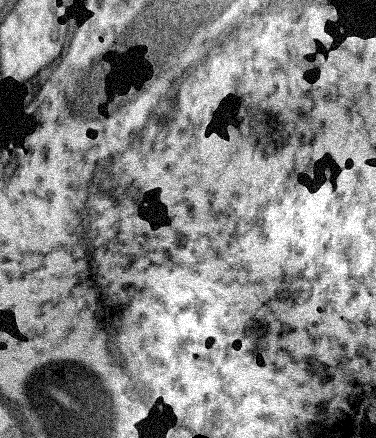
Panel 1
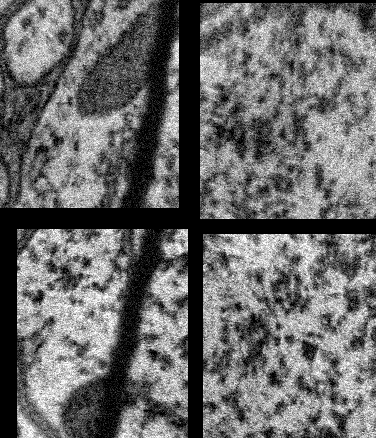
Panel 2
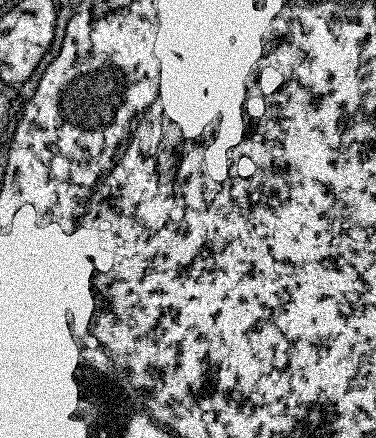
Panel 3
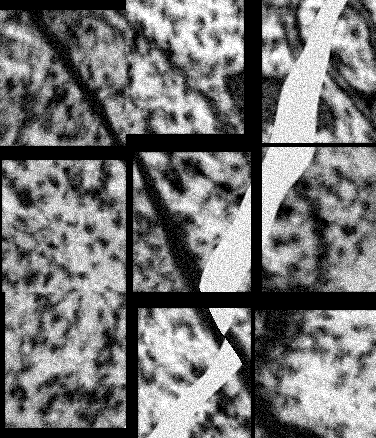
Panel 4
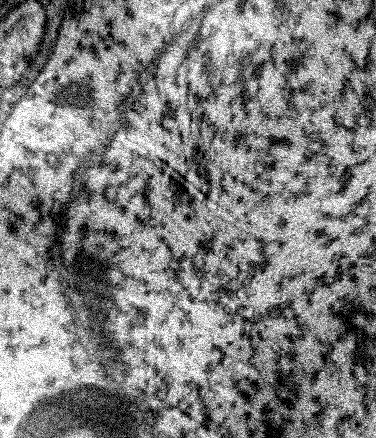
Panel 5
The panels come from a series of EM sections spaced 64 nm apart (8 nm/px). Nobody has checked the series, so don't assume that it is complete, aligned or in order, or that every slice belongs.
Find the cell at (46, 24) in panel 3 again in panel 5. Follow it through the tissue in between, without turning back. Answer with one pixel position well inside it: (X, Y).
(16, 40)

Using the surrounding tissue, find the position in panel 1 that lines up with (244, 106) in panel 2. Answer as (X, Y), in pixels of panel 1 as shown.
(256, 102)

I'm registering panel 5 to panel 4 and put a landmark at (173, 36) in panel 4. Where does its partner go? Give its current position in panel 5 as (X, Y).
(151, 41)

